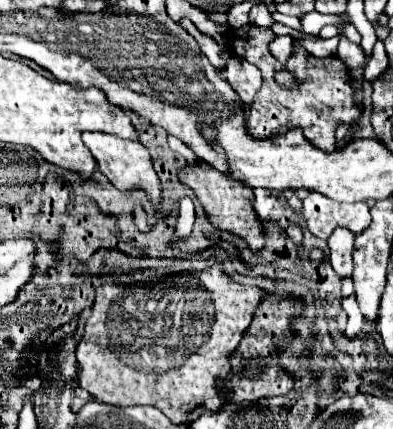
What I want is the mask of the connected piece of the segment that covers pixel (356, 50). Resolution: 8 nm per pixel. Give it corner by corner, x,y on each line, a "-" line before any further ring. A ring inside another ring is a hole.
344,23
338,25
339,35
341,37
340,43
337,49
337,57
348,67
348,69
356,69
356,67
364,67
368,57
364,53
364,49
360,45
350,42
344,37
344,31
342,31

